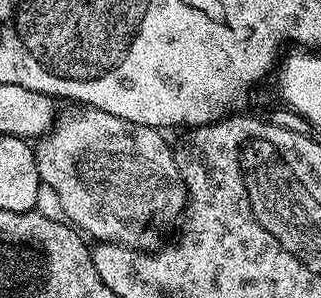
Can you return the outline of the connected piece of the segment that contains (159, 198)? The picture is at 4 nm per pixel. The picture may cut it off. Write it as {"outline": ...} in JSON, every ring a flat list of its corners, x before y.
{"outline":[[95,107,74,110,78,111,72,112,63,123,62,120,55,122,33,144,39,180,56,189,56,197,60,197,67,220,91,240,118,243,143,253,153,252,160,243,154,223,162,227,177,224,186,209,186,186,178,172,174,151,162,136,165,134,152,127,129,123,112,113,97,111]]}

